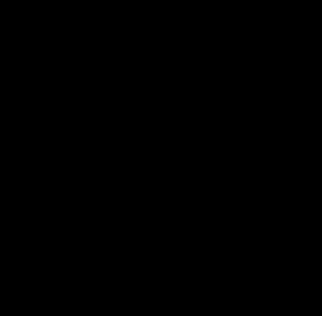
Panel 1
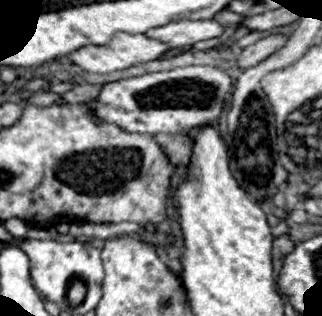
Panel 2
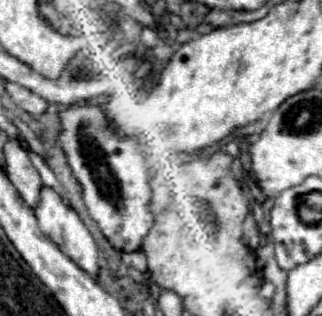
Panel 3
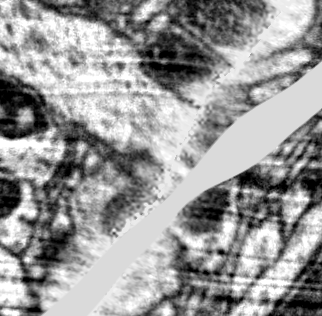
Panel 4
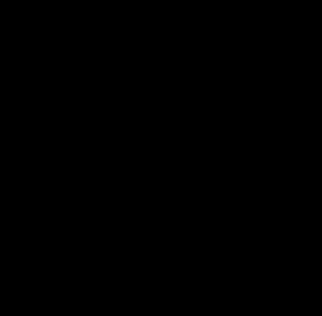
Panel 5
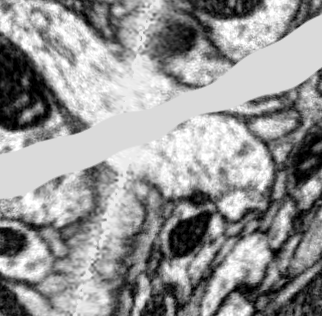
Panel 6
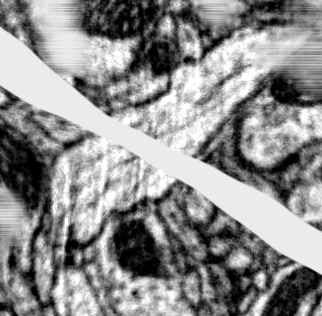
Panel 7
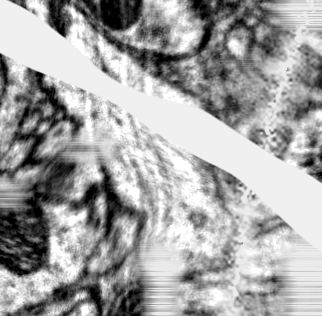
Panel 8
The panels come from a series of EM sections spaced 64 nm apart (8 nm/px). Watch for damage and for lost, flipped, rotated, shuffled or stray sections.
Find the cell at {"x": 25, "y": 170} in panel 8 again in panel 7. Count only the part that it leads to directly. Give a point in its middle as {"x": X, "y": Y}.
{"x": 165, "y": 28}

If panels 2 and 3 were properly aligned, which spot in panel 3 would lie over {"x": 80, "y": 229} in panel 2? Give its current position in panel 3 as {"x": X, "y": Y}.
{"x": 256, "y": 225}

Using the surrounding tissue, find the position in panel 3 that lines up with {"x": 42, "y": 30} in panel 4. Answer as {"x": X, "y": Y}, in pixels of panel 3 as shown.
{"x": 267, "y": 43}

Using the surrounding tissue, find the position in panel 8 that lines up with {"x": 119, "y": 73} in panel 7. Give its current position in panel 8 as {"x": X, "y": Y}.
{"x": 79, "y": 220}

